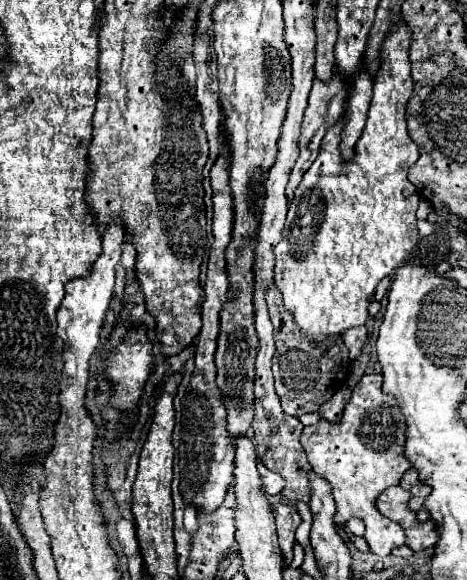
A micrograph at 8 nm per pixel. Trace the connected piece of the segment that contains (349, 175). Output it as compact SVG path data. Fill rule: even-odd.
M397 20L397 28L387 36L381 46L381 70L375 78L373 98L367 112L367 124L361 138L355 144L355 158L343 162L339 158L339 140L343 120L331 126L321 142L321 152L313 162L311 170L303 174L301 184L289 202L287 222L281 242L275 246L275 288L283 296L285 310L295 318L295 324L303 336L313 342L323 342L327 338L341 338L345 330L353 326L365 326L369 320L369 296L383 276L393 274L397 268L407 264L419 244L415 210L419 204L419 194L415 186L407 180L411 164L419 158L419 148L407 134L405 106L413 90L411 82L411 60L409 60L411 32Z

